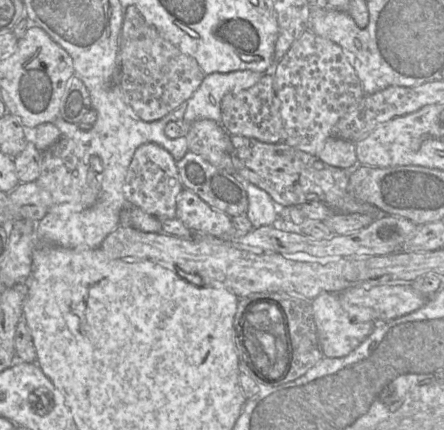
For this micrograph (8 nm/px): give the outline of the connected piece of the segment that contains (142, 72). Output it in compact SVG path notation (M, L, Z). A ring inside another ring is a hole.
M144 25L136 29L131 39L122 40L120 37L118 65L121 68L120 89L134 113L145 122L159 120L187 102L205 76L194 57L182 52L152 25Z

